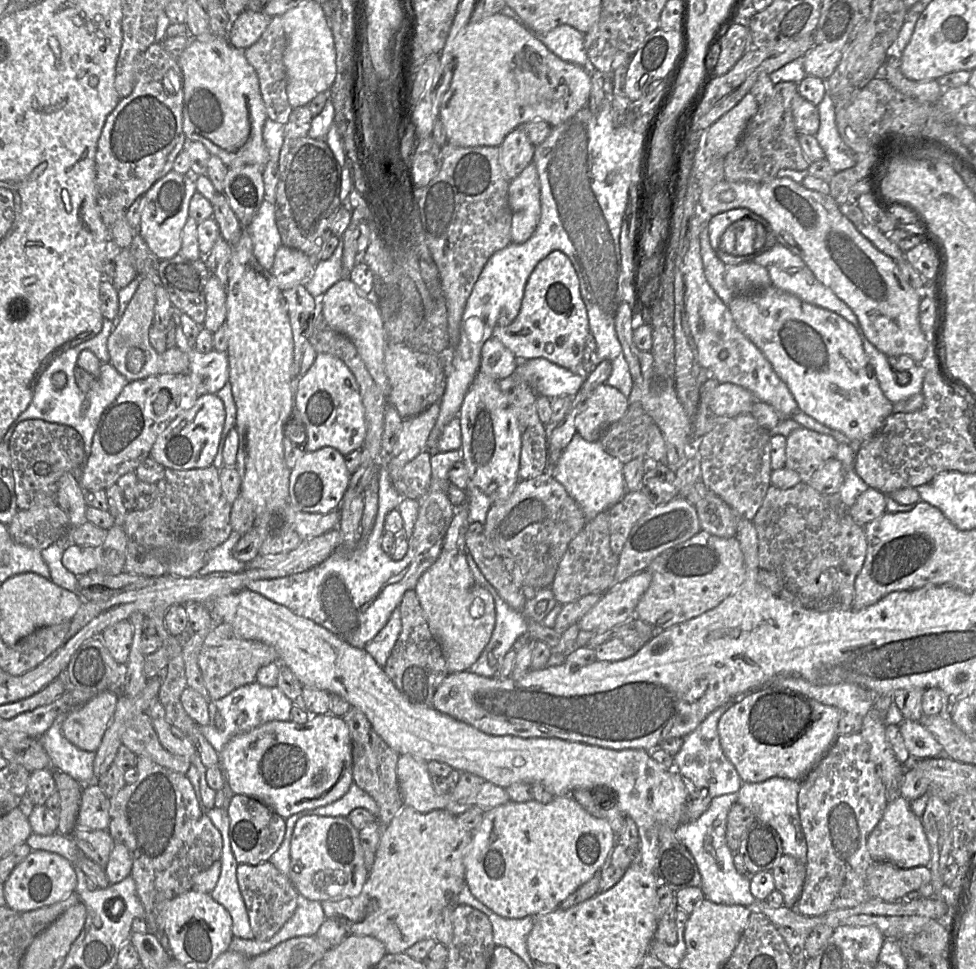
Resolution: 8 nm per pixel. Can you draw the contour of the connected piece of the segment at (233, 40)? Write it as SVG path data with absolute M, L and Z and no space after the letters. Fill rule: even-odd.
M244 10L231 24L228 34L229 43L236 49L244 51L258 41L271 22L271 16Z

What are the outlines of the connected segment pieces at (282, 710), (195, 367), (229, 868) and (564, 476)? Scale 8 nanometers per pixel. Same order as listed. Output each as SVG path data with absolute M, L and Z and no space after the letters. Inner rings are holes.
M257 681L253 683L241 686L223 698L215 700L215 706L222 718L224 719L224 729L218 730L212 725L200 725L199 729L206 740L212 745L212 747L220 753L227 742L236 734L240 732L248 732L258 726L261 726L270 721L289 721L291 720L290 714L293 707L292 701L284 694L284 692L278 687L266 687L259 684Z
M181 325L176 327L175 342L176 347L189 358L187 374L195 385L197 395L216 394L229 381L227 352L212 349L208 353L200 353L189 345Z
M228 813L222 815L223 824L220 827L222 836L221 872L214 889L209 893L211 897L224 906L232 917L233 936L243 939L254 939L250 926L249 917L245 902L241 895L236 869L236 861L229 838L229 817Z
M575 433L562 451L561 457L550 474L578 504L587 522L621 501L628 492L623 476L624 464L609 455L599 442L588 442Z

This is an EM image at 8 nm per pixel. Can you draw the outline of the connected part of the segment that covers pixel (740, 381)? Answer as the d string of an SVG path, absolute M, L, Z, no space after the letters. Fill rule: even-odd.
M698 203L688 225L688 246L683 258L682 273L685 282L685 311L694 339L700 365L720 384L732 383L749 390L756 400L774 407L782 418L791 418L799 410L798 403L787 384L775 372L762 351L737 327L732 314L710 286L704 273L701 257L700 233L708 225L710 216L704 214Z

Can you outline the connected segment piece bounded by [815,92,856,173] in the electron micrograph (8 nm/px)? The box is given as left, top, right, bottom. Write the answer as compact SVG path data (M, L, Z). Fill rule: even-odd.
M828 92L817 105L819 129L816 139L825 153L825 159L836 173L849 169L856 164L855 153L843 142L836 126L835 107Z

